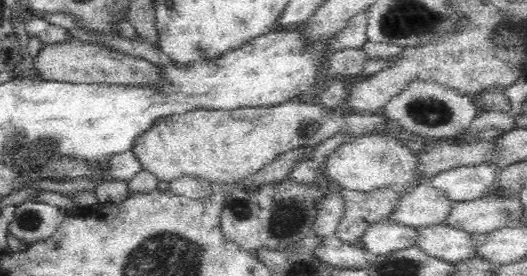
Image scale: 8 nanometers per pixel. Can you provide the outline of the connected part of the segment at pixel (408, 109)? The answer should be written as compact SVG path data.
M412 80L404 86L400 94L394 95L383 106L382 114L389 120L396 121L398 125L409 133L420 137L441 138L449 141L461 140L472 121L480 113L478 106L469 95L460 94L455 88L434 81Z

